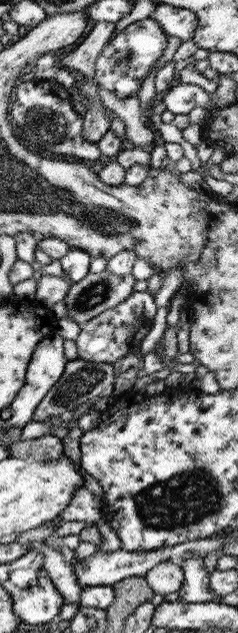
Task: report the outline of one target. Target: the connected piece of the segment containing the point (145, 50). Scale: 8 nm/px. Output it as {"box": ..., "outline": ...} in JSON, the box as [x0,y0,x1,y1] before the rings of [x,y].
{"box":[94,17,168,100],"outline":[[[149,17],[124,28],[124,31],[112,37],[109,42],[100,51],[94,65],[96,82],[106,90],[114,92],[116,98],[124,100],[134,96],[142,88],[144,78],[154,70],[156,62],[160,60],[162,52],[168,46],[168,35],[158,22]]]}

